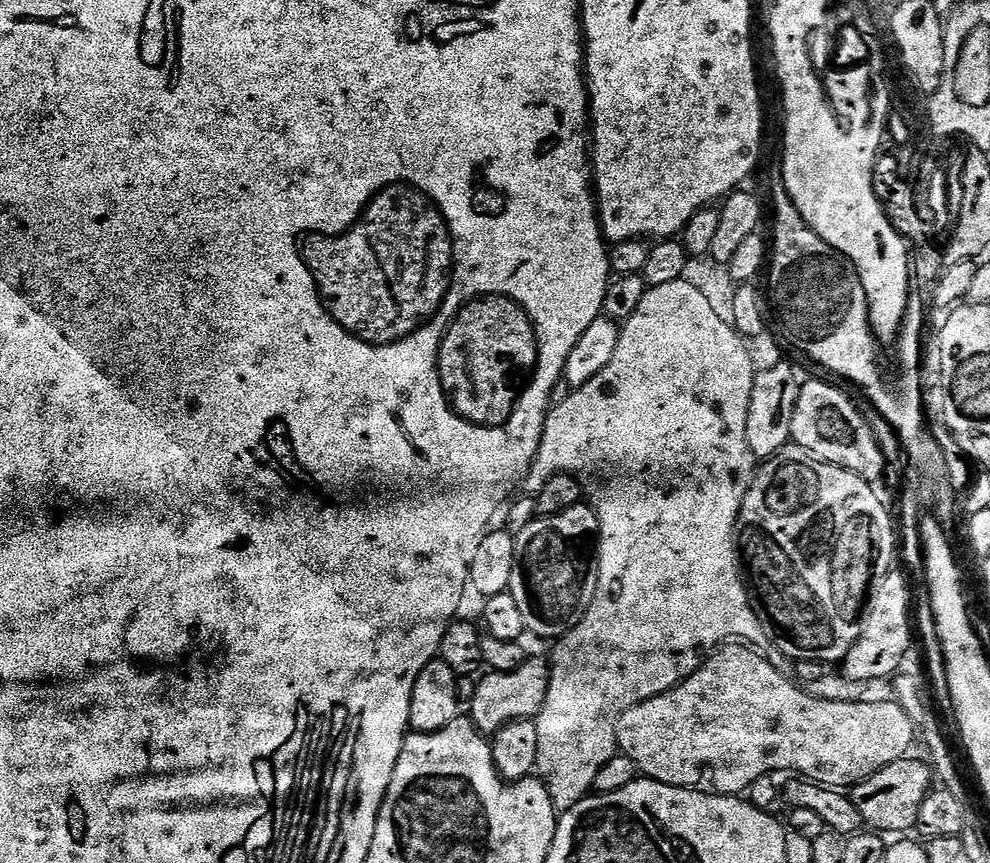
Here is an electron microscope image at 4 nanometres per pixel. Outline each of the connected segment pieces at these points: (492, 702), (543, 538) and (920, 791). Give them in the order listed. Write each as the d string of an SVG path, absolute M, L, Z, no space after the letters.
M540 656L525 659L518 670L493 672L481 675L476 681L470 703L470 719L481 734L495 734L502 726L515 720L532 720L542 710L550 686L552 670L547 659Z
M581 502L570 510L562 510L562 514L540 516L530 522L521 532L515 533L516 561L514 574L510 578L510 591L514 602L518 602L518 610L522 610L522 622L529 633L536 636L564 636L590 610L590 602L594 602L594 594L598 590L598 541L600 538L600 516L595 507Z
M912 759L890 762L890 766L870 774L870 778L866 778L861 784L852 785L852 801L869 829L880 834L908 834L915 829L918 810L922 810L922 802L926 802L929 792L933 791L934 773L924 760Z

